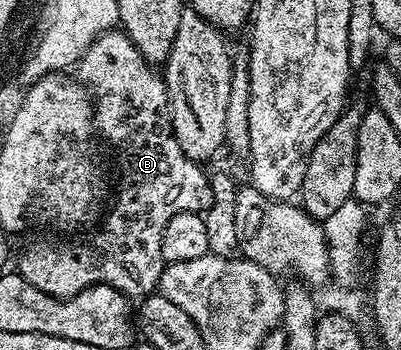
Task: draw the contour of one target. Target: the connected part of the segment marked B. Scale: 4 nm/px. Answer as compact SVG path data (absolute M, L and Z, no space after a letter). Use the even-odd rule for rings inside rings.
M118 28L99 35L76 63L76 77L89 90L94 103L95 131L103 143L106 141L114 149L114 158L118 161L118 191L115 194L113 191L112 205L104 221L97 227L98 234L91 236L87 246L23 248L16 266L17 273L48 296L66 299L92 285L111 285L134 300L155 293L164 265L160 240L164 236L164 228L168 228L168 220L180 212L204 212L212 204L212 188L207 171L202 171L205 169L193 162L184 148L180 148L170 123L170 93L166 90L166 80L159 71L157 74L154 70L157 69L144 60L144 56L140 56L136 44L132 44L130 37Z

